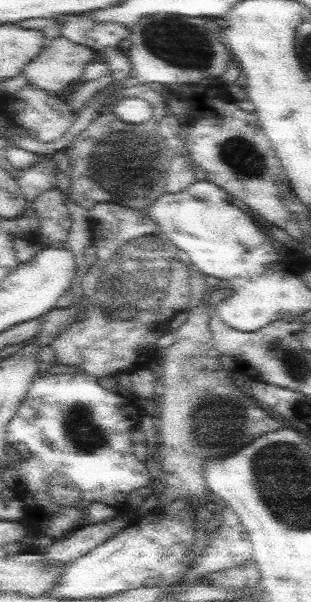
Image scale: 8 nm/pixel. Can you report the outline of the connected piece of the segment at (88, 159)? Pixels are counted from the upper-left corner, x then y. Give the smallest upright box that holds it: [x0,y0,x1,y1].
[64,83,174,209]

